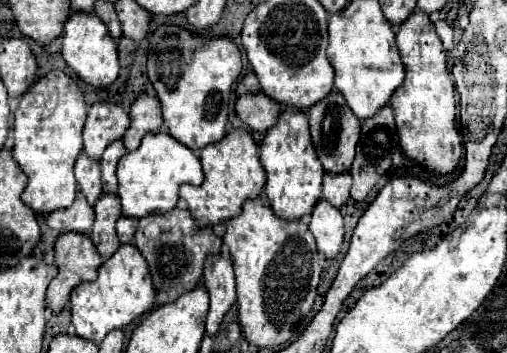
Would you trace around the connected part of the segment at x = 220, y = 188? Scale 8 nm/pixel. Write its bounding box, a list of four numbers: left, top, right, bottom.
[180,131,266,227]

